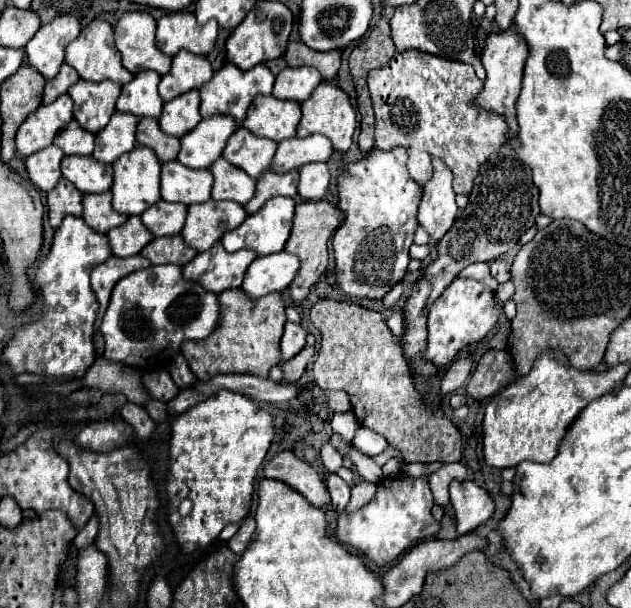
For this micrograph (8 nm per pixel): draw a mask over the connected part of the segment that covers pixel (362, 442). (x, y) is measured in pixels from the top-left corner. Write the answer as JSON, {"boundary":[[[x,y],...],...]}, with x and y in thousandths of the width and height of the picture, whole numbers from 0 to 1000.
{"boundary":[[[569,701],[569,707],[563,711],[563,720],[559,720],[559,737],[566,737],[572,747],[597,750],[613,737],[613,724],[604,714],[597,714],[578,701]]]}

